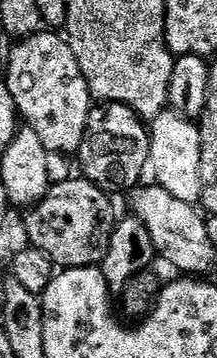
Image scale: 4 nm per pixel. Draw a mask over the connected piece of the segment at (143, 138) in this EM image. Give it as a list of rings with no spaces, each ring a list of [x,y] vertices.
[[[96,103],[87,119],[85,138],[77,153],[83,167],[82,179],[93,182],[102,192],[130,193],[140,187],[143,171],[151,162],[151,134],[148,125],[129,106],[124,104]]]

